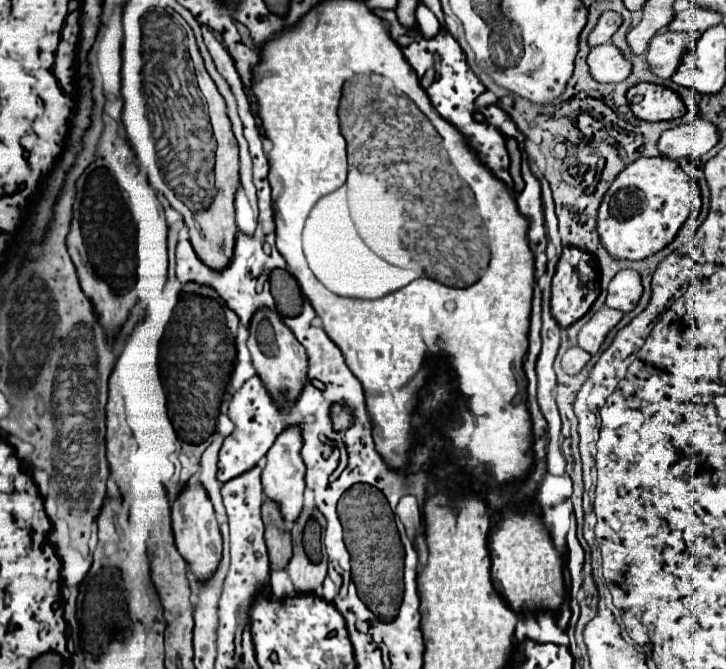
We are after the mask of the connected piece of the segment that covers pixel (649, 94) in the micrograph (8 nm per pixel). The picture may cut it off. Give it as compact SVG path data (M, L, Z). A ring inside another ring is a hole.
M638 83L626 93L630 111L644 121L668 121L684 115L684 103L668 87L654 83Z

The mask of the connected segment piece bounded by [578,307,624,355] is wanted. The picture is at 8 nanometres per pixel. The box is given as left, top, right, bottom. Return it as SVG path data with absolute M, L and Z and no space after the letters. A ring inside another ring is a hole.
M602 307L598 313L594 313L594 317L578 333L578 345L584 351L588 351L590 355L598 353L598 349L604 343L608 331L618 325L622 315L624 315L622 311L616 311L616 309L610 309L610 307Z

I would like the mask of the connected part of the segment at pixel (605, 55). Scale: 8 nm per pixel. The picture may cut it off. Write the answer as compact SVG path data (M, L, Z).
M604 43L600 47L590 49L588 67L590 75L598 83L620 83L632 71L632 65L622 57L620 49L616 49L612 43Z

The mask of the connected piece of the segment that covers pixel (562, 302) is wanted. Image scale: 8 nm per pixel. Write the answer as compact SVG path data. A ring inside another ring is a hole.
M564 247L560 261L556 265L554 279L552 279L550 311L552 311L552 317L556 319L556 323L564 329L570 327L572 323L576 323L580 317L586 315L590 305L596 301L598 293L600 293L600 271L598 271L596 259L582 249Z

